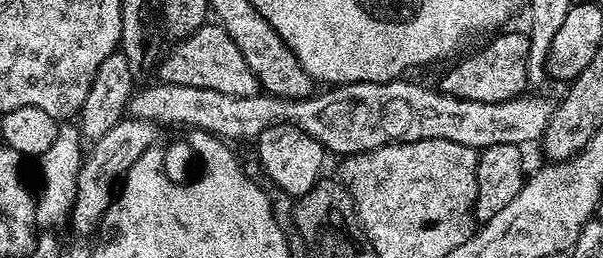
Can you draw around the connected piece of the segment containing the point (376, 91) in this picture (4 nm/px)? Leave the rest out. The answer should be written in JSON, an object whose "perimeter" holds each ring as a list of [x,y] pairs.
{"perimeter":[[[398,79],[396,81],[388,82],[373,82],[373,81],[360,81],[359,84],[347,84],[341,86],[334,86],[333,88],[327,89],[327,92],[315,96],[310,95],[303,100],[287,100],[285,97],[275,97],[266,93],[258,93],[253,97],[239,97],[231,95],[223,95],[221,91],[208,90],[207,88],[201,87],[190,87],[182,84],[173,84],[173,127],[183,127],[183,125],[189,125],[191,129],[202,129],[205,132],[212,133],[214,136],[219,136],[223,139],[249,139],[256,138],[256,136],[263,132],[267,127],[271,125],[297,125],[305,134],[311,135],[312,138],[316,139],[324,148],[333,154],[339,153],[341,157],[354,156],[358,153],[373,152],[375,149],[389,144],[397,144],[399,141],[403,142],[417,142],[423,139],[431,138],[447,138],[451,142],[463,143],[464,146],[470,146],[475,150],[483,150],[487,146],[498,146],[499,143],[507,143],[508,145],[519,145],[526,146],[527,143],[538,142],[541,137],[544,136],[546,131],[547,123],[553,117],[553,111],[555,108],[554,102],[549,101],[545,97],[539,97],[537,93],[529,93],[519,97],[513,97],[511,100],[500,101],[499,103],[477,103],[474,100],[459,100],[457,97],[447,96],[440,90],[427,89],[413,83],[405,82],[405,79]]]}

